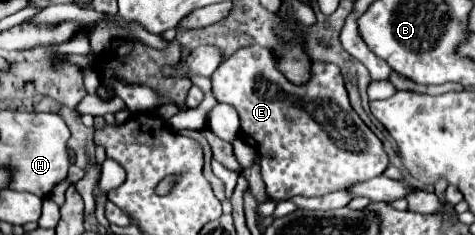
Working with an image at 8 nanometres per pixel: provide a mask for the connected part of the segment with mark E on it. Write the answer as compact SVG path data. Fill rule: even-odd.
M249 45L235 51L227 61L223 61L211 75L213 93L221 103L229 103L239 111L241 117L241 137L261 155L261 175L267 185L267 195L271 199L289 199L293 195L325 195L349 187L355 181L367 181L381 175L389 161L377 135L359 119L359 115L349 105L345 81L341 69L333 63L315 61L311 63L311 77L305 85L295 85L285 79L277 69L277 55L271 49Z

